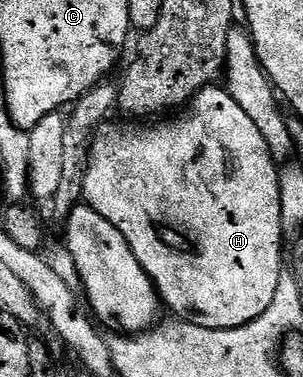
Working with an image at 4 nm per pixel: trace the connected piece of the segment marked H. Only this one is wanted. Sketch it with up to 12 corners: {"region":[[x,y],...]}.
{"region":[[222,85],[108,120],[86,205],[194,326],[285,273],[279,166]]}

